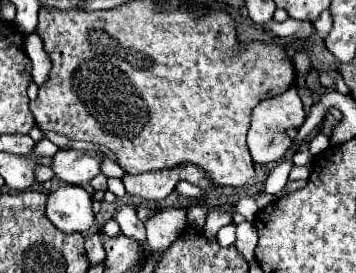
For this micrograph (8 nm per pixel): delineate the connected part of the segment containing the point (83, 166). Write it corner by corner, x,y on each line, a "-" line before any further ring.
59,150
53,156
53,172
69,184
85,184
101,174
103,154
95,150

